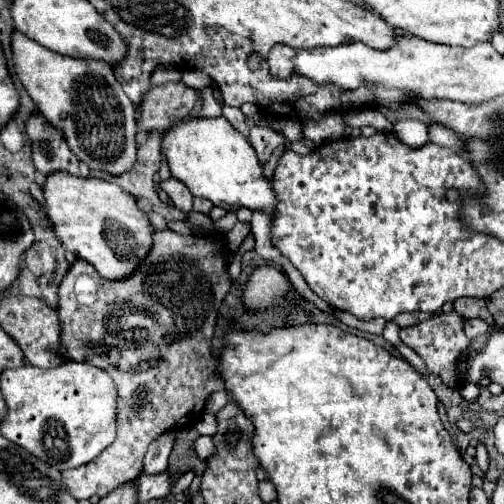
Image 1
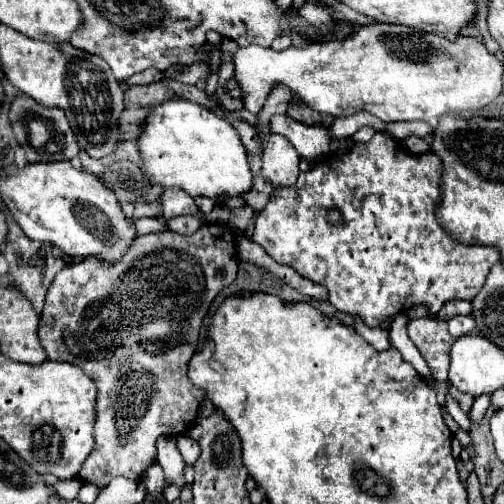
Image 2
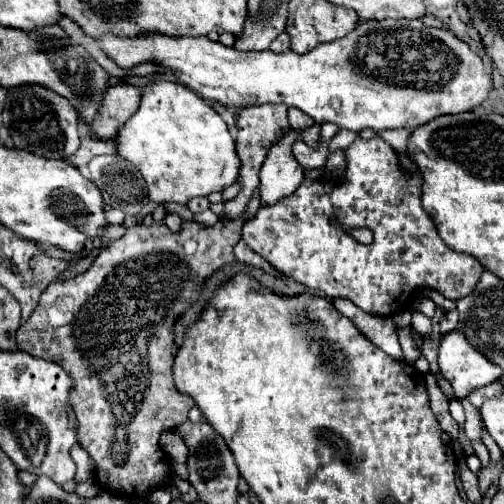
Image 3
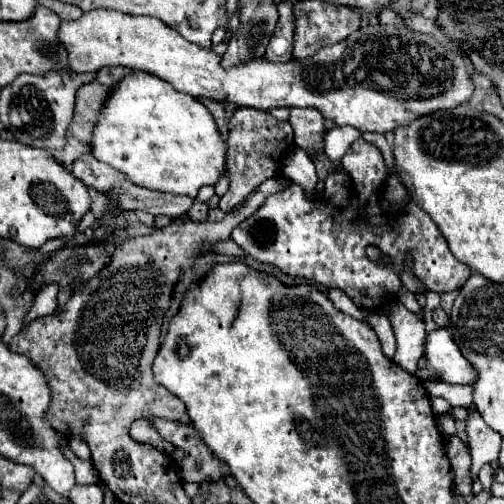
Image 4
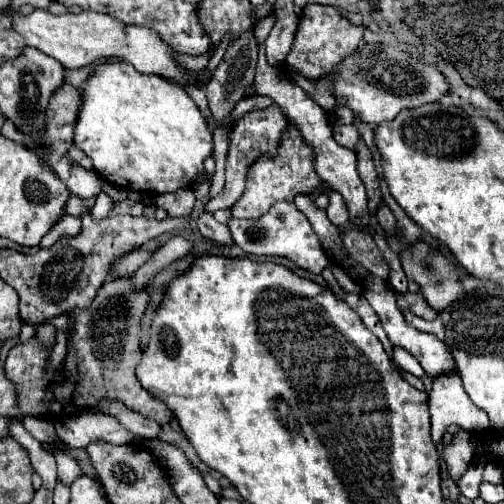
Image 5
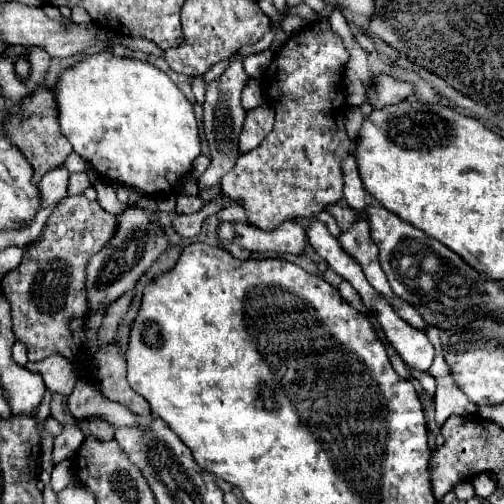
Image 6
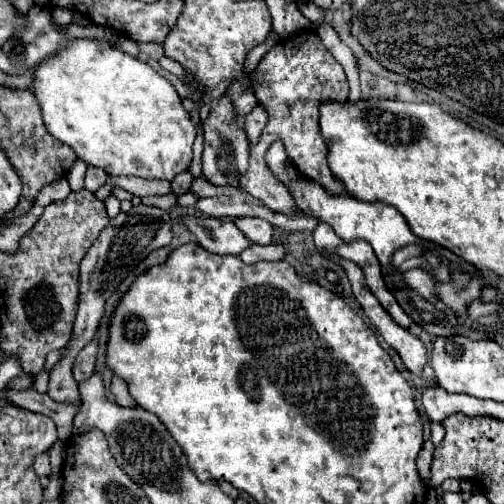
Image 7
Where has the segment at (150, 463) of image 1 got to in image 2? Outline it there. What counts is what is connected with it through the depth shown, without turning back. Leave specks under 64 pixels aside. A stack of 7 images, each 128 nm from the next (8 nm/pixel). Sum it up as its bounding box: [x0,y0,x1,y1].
[146,464,164,496]

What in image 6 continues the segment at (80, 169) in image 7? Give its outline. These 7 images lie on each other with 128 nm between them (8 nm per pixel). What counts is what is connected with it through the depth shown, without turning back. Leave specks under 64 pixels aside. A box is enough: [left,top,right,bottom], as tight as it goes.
[68,172,90,196]

